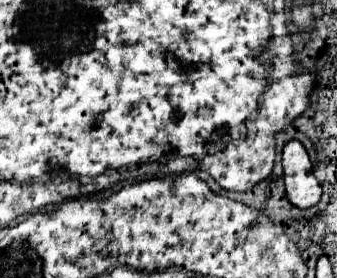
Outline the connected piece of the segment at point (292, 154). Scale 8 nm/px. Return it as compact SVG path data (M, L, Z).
M291 140L283 148L283 180L287 188L287 198L297 208L311 208L321 198L321 186L313 174L307 150Z

